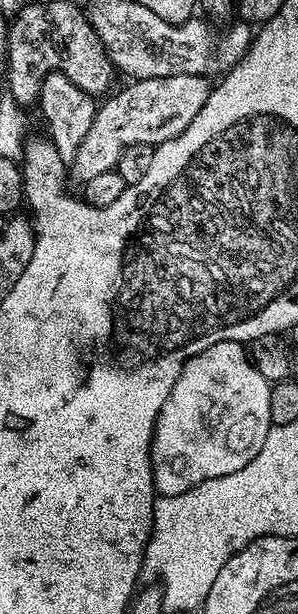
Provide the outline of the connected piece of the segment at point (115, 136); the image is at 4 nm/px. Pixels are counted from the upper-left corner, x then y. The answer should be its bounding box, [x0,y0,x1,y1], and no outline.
[68,74,212,182]

